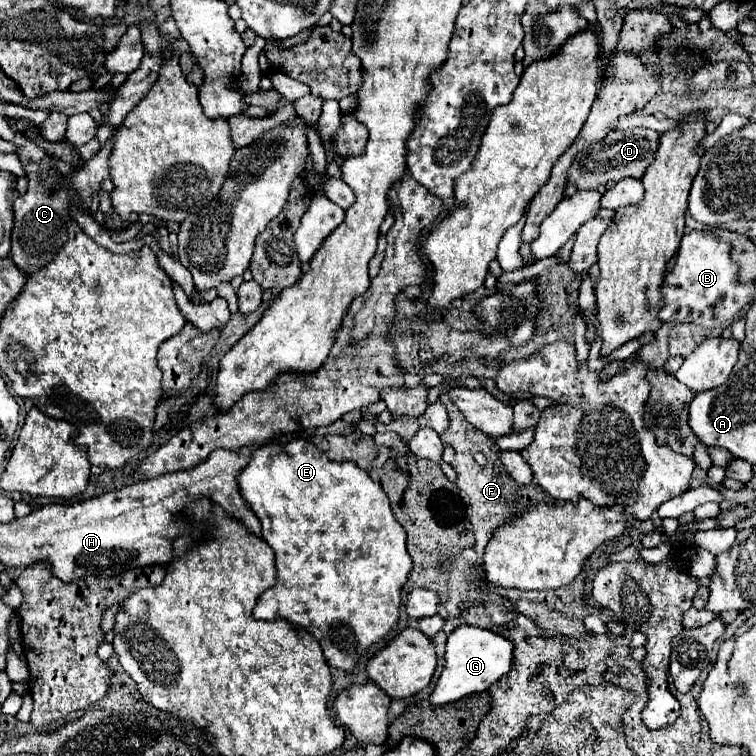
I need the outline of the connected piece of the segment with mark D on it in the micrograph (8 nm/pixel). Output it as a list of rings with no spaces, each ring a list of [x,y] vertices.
[[[635,127],[627,131],[611,131],[605,139],[593,143],[591,147],[583,149],[569,171],[567,183],[579,187],[579,189],[597,189],[599,185],[605,185],[607,181],[621,181],[625,177],[641,179],[645,169],[651,165],[655,151],[659,145],[659,133],[645,127]]]

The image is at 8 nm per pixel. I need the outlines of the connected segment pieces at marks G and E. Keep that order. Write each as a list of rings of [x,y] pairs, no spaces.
[[[471,625],[457,627],[447,639],[445,667],[433,693],[429,695],[429,705],[441,707],[471,693],[487,691],[491,683],[495,683],[501,675],[505,675],[511,669],[511,659],[513,659],[513,645],[505,637],[499,637],[493,631],[477,629]]]
[[[305,437],[287,443],[267,441],[257,447],[239,473],[243,501],[261,521],[261,537],[275,551],[277,583],[257,599],[255,619],[287,619],[307,629],[321,645],[329,665],[353,671],[361,653],[383,639],[399,619],[401,589],[411,571],[411,557],[405,547],[405,529],[395,519],[389,499],[379,481],[353,461],[331,461]]]

